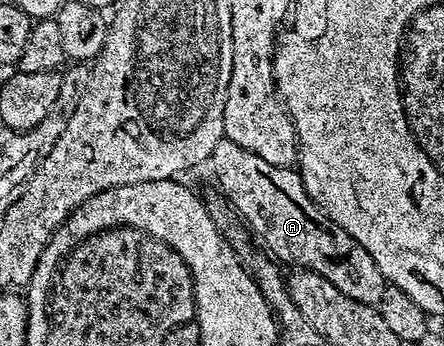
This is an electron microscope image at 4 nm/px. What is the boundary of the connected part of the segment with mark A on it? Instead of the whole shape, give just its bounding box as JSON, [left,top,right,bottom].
[208,139,388,306]

